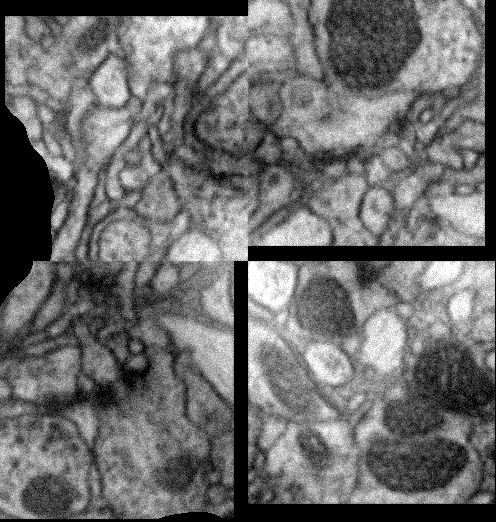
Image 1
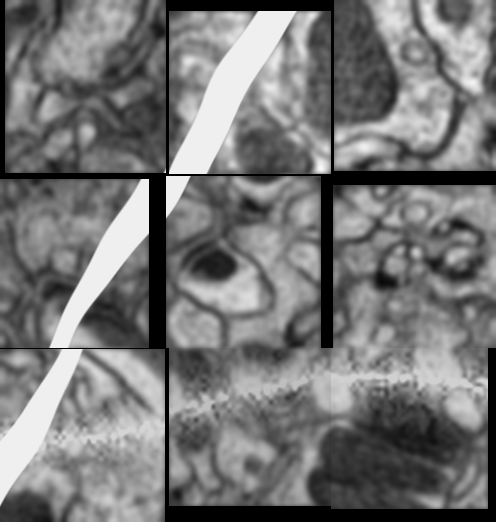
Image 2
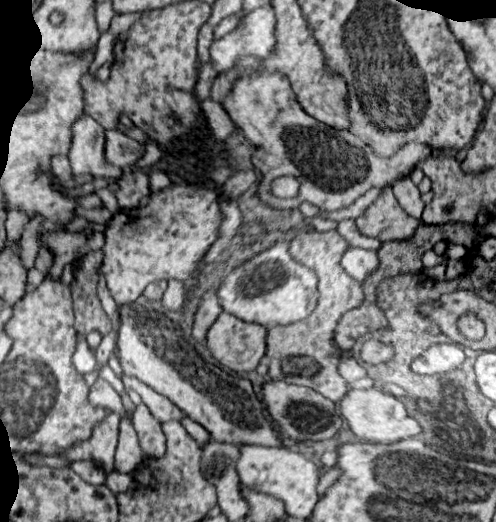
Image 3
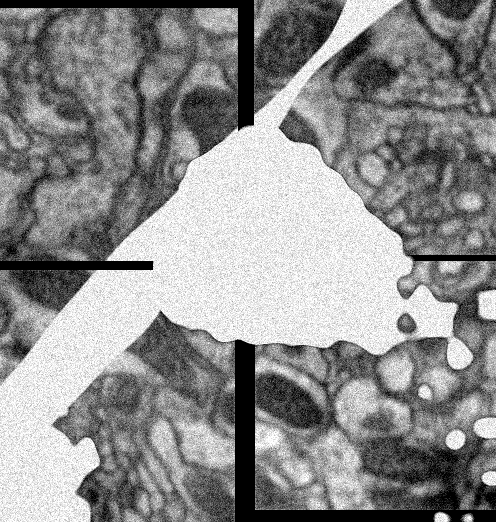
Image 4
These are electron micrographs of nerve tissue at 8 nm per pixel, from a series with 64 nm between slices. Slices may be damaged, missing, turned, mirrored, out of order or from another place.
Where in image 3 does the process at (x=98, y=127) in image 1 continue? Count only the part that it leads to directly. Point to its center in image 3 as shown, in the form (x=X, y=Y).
(x=121, y=151)

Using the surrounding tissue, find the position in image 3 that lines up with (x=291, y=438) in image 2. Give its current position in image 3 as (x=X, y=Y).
(x=340, y=458)

